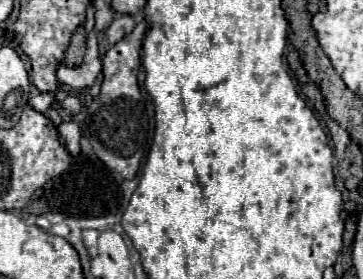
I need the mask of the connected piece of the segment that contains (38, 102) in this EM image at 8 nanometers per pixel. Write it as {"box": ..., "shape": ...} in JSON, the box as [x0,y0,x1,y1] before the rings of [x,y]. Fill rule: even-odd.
{"box":[30,93,54,113],"shape":[[[38,93],[36,97],[30,99],[30,107],[40,111],[40,113],[44,113],[52,103],[54,103],[54,95],[52,93]]]}

